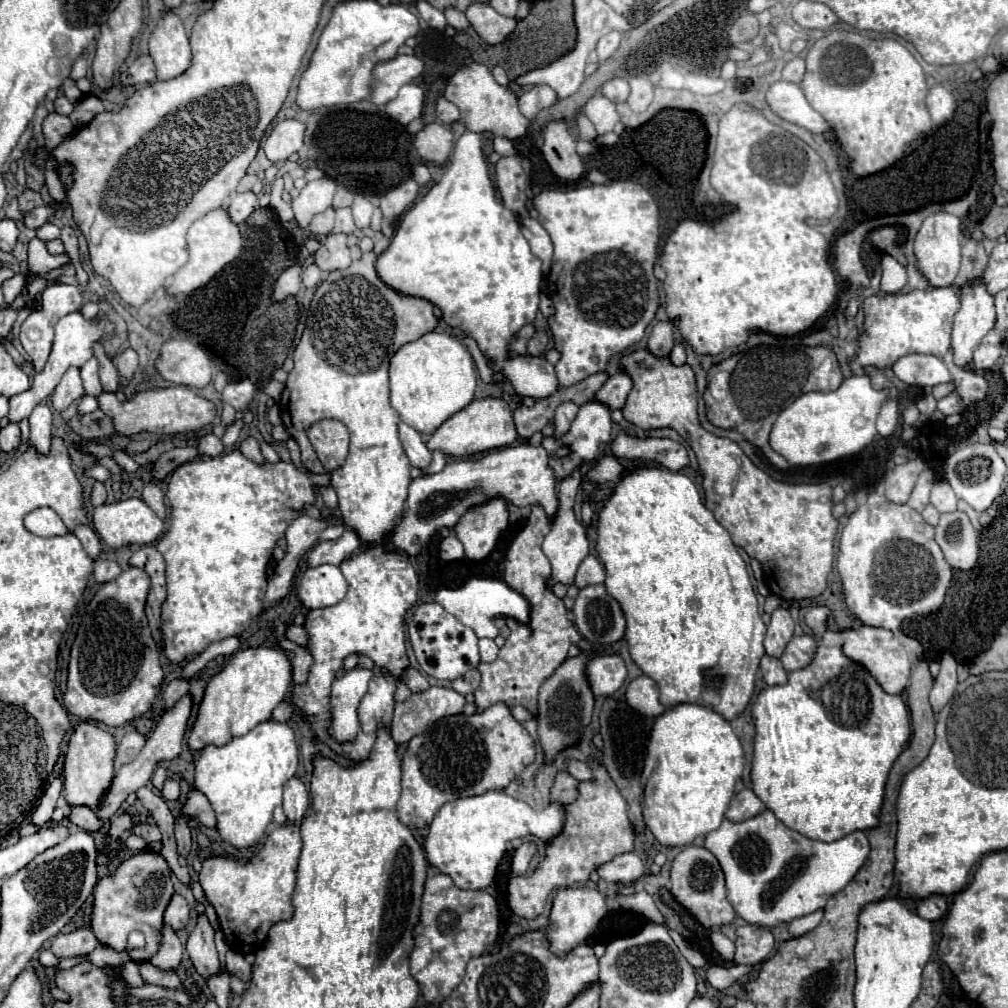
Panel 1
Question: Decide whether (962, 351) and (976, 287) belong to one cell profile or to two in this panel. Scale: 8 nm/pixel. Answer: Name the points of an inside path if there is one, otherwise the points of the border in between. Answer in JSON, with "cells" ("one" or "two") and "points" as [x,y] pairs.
{"cells":"one","points":[[966,346],[968,317],[982,312]]}

